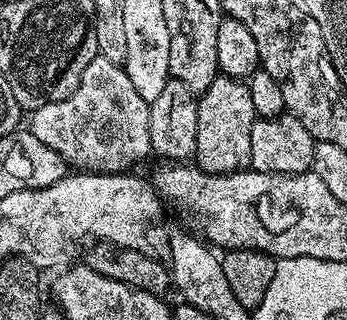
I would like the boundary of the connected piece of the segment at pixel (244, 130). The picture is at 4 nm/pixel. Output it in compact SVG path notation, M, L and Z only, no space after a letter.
M219 76L197 98L198 128L195 139L195 162L209 174L234 174L240 170L250 169L251 160L251 128L258 117L252 104L252 93L248 85L240 78Z

